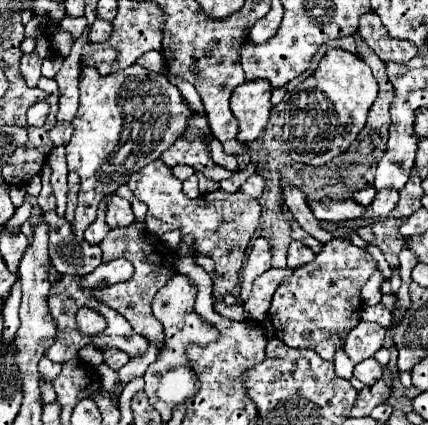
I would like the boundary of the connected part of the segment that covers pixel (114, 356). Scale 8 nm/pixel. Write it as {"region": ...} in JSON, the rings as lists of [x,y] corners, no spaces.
{"region":[[[104,348],[102,352],[104,352],[104,364],[108,364],[112,370],[120,370],[120,368],[130,360],[128,354],[118,352],[118,350],[114,350],[114,348]]]}

